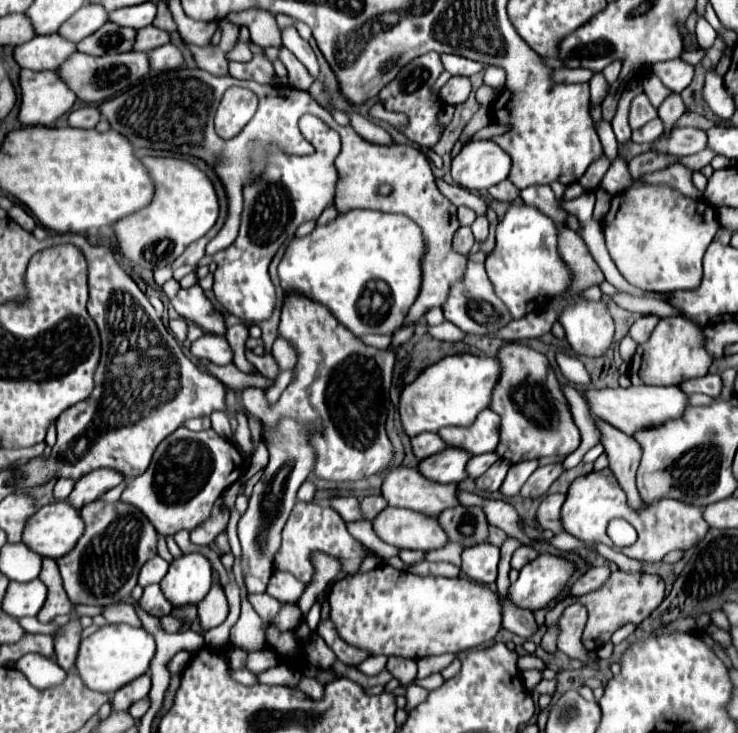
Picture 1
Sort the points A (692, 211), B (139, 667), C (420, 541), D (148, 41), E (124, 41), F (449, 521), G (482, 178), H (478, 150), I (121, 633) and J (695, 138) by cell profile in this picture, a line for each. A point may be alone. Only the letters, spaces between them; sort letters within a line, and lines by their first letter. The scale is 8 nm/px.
A
B I
C
D
E
F
G H
J

